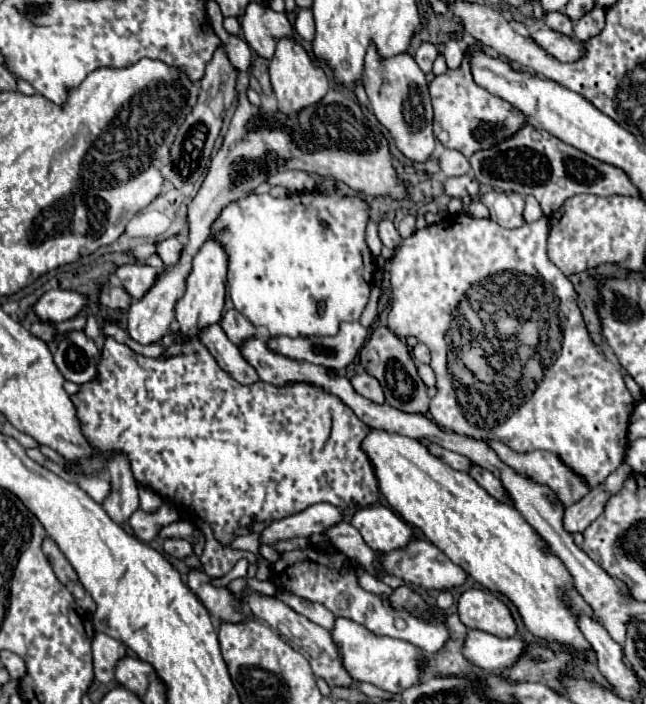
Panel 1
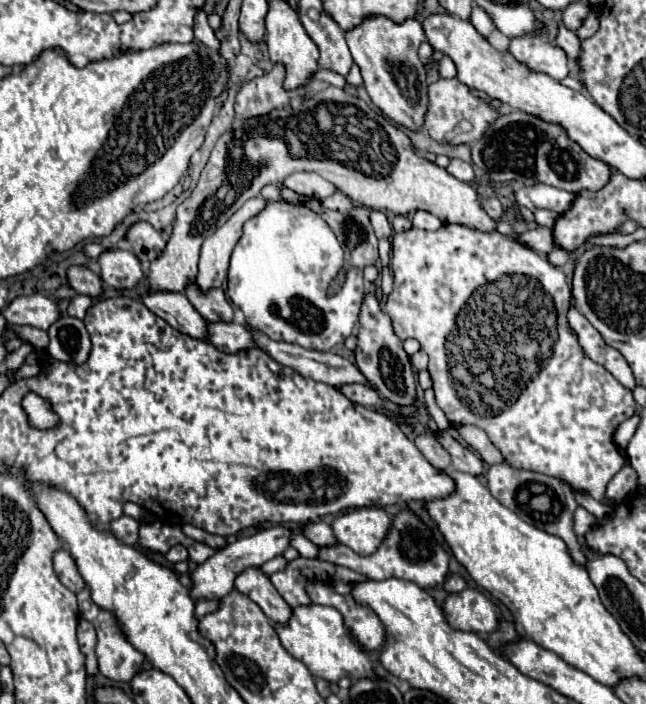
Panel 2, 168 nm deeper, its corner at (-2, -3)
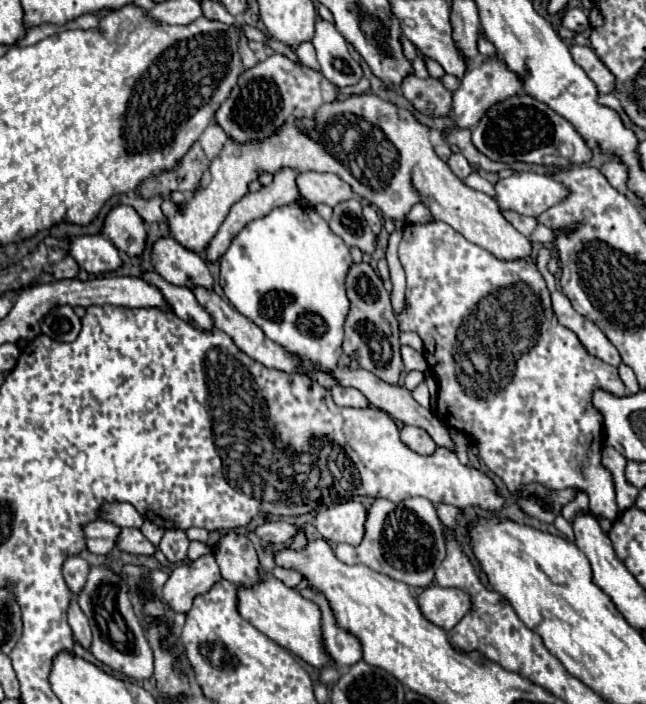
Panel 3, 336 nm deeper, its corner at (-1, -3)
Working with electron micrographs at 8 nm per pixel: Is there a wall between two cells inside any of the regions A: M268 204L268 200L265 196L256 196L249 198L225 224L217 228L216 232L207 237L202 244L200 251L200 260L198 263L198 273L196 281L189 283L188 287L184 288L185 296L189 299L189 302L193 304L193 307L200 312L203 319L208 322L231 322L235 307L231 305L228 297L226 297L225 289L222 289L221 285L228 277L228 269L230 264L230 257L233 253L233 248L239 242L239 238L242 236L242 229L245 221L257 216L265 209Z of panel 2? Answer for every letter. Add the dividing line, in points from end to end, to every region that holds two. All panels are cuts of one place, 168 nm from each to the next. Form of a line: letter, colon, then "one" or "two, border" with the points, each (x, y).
A: two, border (196, 281), (195, 283), (202, 290), (220, 287)

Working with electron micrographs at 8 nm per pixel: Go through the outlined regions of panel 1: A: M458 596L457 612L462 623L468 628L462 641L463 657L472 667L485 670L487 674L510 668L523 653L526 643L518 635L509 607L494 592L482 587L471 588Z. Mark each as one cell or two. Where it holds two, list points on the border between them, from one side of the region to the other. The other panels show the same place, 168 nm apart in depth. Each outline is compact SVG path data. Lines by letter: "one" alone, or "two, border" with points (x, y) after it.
A: two, border (468, 629), (484, 630), (502, 638), (518, 637)

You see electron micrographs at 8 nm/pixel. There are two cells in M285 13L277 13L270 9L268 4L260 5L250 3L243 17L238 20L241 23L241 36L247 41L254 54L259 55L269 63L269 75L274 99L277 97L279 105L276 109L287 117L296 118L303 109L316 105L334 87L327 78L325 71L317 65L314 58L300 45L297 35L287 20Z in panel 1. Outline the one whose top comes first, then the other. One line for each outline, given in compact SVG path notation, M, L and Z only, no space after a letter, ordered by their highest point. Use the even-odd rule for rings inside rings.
M250 3L241 23L241 36L247 41L254 54L267 60L275 56L279 39L297 39L297 35L287 20L285 13L277 13L268 4Z
M284 38L277 41L275 56L271 58L268 70L273 97L274 99L277 97L279 101L276 109L290 118L299 117L303 109L319 103L334 87L325 71L317 65L313 57L308 55L298 39Z

